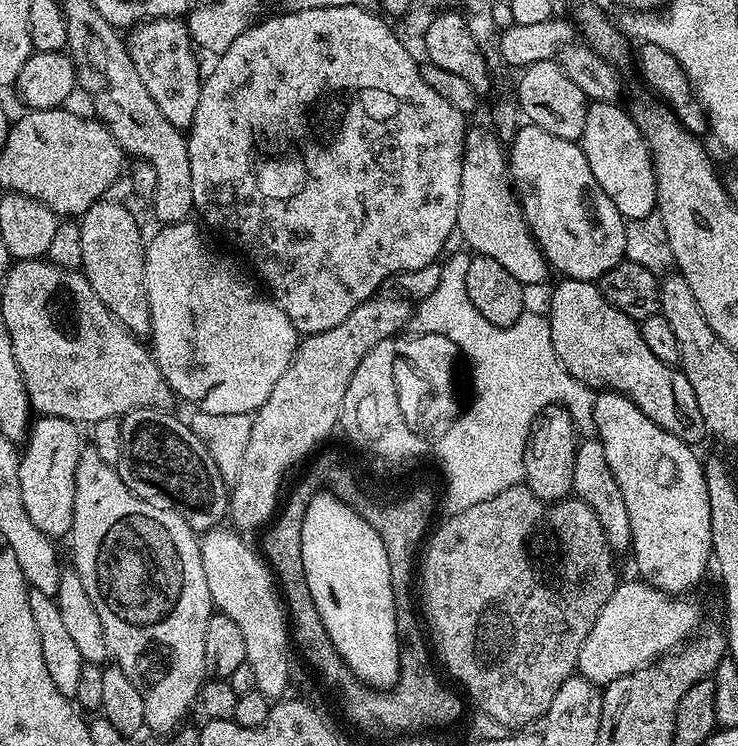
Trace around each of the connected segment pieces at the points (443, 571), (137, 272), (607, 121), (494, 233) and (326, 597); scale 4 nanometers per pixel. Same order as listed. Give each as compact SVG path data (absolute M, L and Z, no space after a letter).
M517 486L514 488L507 488L502 490L498 494L494 494L494 498L486 498L482 502L478 502L474 506L470 506L466 510L461 512L453 512L447 517L448 521L441 526L440 529L433 531L431 533L430 539L427 541L426 547L422 552L422 563L418 568L418 600L424 603L424 620L423 623L426 625L428 623L427 631L430 633L430 640L433 640L436 643L436 652L435 655L438 657L440 655L440 660L444 663L443 671L453 676L458 683L461 684L459 687L463 689L466 693L468 691L467 699L473 700L475 707L482 711L485 711L486 714L490 714L492 718L496 718L498 722L505 723L506 726L512 728L513 730L522 730L527 723L534 722L535 719L543 718L546 713L550 710L550 702L554 702L554 694L558 694L558 690L562 690L562 682L566 682L574 673L577 671L577 664L579 662L579 651L582 650L582 644L586 640L587 636L590 634L591 627L594 626L595 619L598 618L599 611L602 610L604 605L607 602L607 599L610 598L613 591L615 591L618 585L618 578L616 578L616 560L614 557L614 550L606 542L606 534L602 530L602 522L598 522L598 514L594 514L594 510L590 510L590 506L584 500L578 500L575 498L565 498L563 500L554 500L546 501L540 500L532 493L527 486Z
M101 198L91 204L79 221L82 271L90 286L94 286L94 294L102 298L102 306L109 308L122 326L137 334L148 334L152 330L152 319L144 277L146 236L140 233L140 224L126 205L108 199Z
M601 100L589 103L586 114L586 126L579 138L579 146L586 154L586 162L590 162L590 170L602 186L606 198L614 202L625 221L644 219L656 212L656 175L652 169L652 155L644 140L644 133L638 130L635 119L620 109L619 103L607 104Z
M469 127L464 136L462 154L462 186L458 198L458 236L469 244L477 256L494 258L502 262L521 284L540 284L550 273L550 265L540 249L524 217L520 197L514 191L505 145L496 137L491 127Z
M321 490L310 502L310 506L306 510L306 522L302 526L302 566L306 570L306 586L310 586L310 598L314 598L314 606L322 618L322 626L326 626L326 634L330 634L330 642L336 647L338 654L346 662L346 666L362 683L370 688L387 690L394 687L400 679L402 637L400 627L396 625L396 606L390 562L387 561L386 548L383 546L382 538L370 526L369 522L366 522L366 519L352 508L352 505L340 500L328 490Z

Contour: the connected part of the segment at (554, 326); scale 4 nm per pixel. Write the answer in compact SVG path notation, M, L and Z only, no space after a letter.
M567 278L559 281L561 284L552 292L552 301L548 304L546 315L548 325L550 326L550 338L554 342L554 350L558 354L558 358L564 364L564 368L574 377L578 378L589 388L593 390L611 390L621 392L623 396L628 396L638 406L638 410L642 410L642 414L646 414L646 418L650 418L654 422L658 422L658 426L662 426L662 430L666 430L670 434L674 434L674 438L682 438L687 444L693 446L699 445L700 439L705 439L706 429L702 422L702 410L698 410L698 398L694 398L694 390L690 390L690 382L684 377L684 373L679 367L662 362L662 358L654 358L650 346L646 346L646 342L642 342L642 334L637 321L632 320L626 314L622 314L622 310L618 310L610 302L606 302L606 298L600 293L599 287L591 280L570 280Z

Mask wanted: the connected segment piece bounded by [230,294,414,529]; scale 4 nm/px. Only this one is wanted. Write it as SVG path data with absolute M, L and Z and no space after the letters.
M377 294L371 300L363 300L346 318L346 322L338 322L338 326L325 332L304 336L297 343L290 366L286 366L286 371L283 372L282 378L278 378L274 390L270 390L270 398L266 398L264 405L252 416L250 442L246 442L242 470L238 470L238 478L230 488L230 520L237 524L235 525L237 529L260 527L263 529L277 515L278 505L282 500L280 487L283 486L284 479L304 459L307 461L313 455L311 452L335 430L339 420L341 423L346 412L346 390L350 390L350 378L354 378L358 362L362 362L362 358L369 355L377 346L383 345L380 344L383 340L391 341L409 327L413 301L400 294L384 295Z

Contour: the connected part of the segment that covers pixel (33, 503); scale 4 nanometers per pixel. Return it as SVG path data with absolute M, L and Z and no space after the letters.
M40 416L31 425L19 457L22 502L38 530L53 538L67 537L72 531L74 486L82 451L79 430L77 421L64 420L61 416Z

